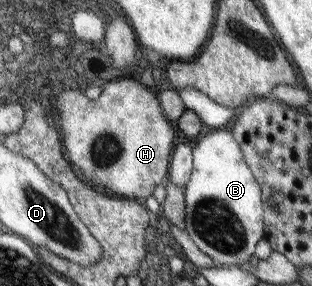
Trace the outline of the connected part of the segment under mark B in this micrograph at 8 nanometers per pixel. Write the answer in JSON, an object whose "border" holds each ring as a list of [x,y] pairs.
{"border":[[[218,128],[217,131],[203,137],[193,148],[193,171],[184,189],[185,193],[185,231],[196,246],[212,258],[216,266],[232,266],[249,262],[254,255],[256,244],[265,237],[261,189],[254,179],[252,171],[244,161],[240,144],[235,136]]]}

